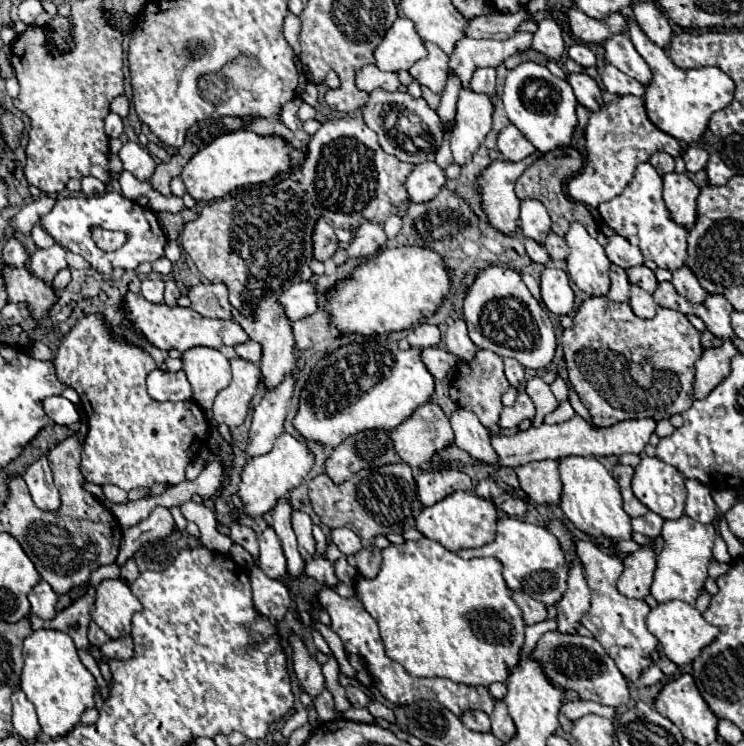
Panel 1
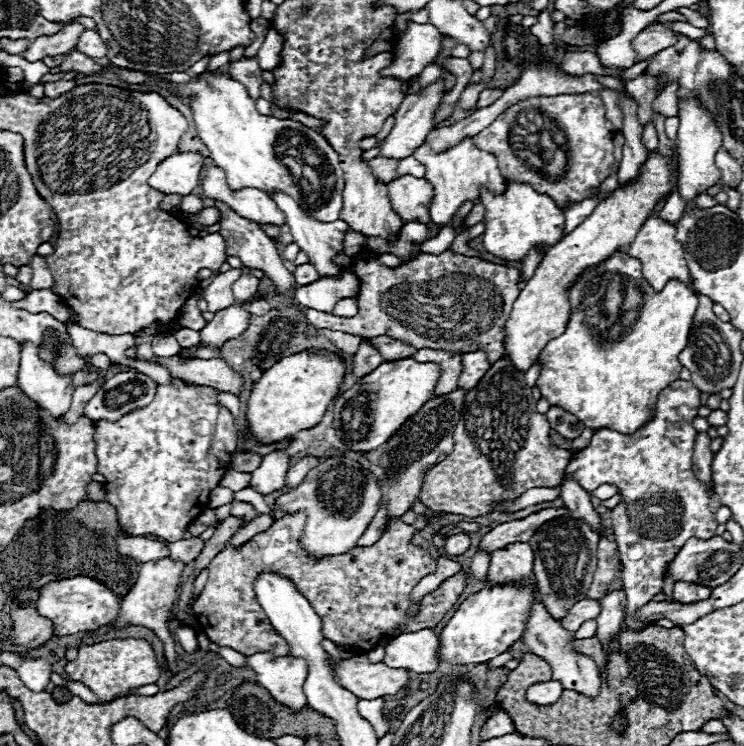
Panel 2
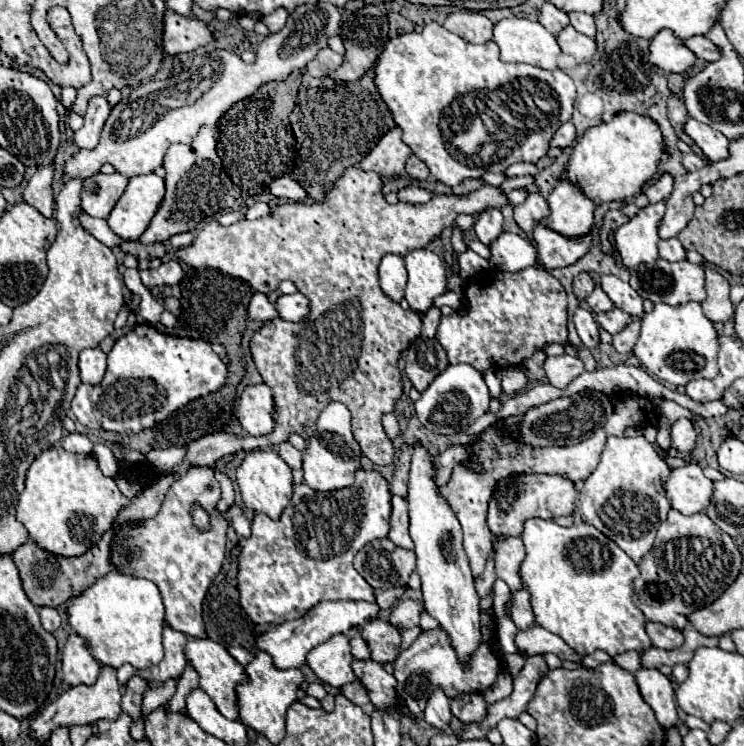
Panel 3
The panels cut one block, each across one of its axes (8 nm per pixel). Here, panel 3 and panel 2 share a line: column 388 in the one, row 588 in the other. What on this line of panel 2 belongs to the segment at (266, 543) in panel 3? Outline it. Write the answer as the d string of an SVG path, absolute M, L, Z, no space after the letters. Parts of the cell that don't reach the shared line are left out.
M510 584L490 586L480 590L478 594L468 596L440 632L440 660L446 660L450 664L476 666L506 652L516 640L522 638L532 600L534 594L530 588L516 588Z

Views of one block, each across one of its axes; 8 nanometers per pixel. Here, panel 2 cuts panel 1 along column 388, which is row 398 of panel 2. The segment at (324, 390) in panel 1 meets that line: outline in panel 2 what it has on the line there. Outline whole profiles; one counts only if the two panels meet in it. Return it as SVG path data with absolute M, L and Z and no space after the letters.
M412 358L382 362L350 390L342 392L334 404L334 428L344 446L354 452L376 450L432 398L438 376L438 364L432 362L416 362Z

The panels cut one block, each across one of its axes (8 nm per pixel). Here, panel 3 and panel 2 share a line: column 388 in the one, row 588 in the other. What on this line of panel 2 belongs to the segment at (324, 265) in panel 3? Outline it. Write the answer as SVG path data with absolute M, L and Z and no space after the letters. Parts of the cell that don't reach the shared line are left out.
M298 512L294 516L282 516L278 518L266 532L256 534L250 542L246 542L240 548L226 548L222 550L218 556L212 558L212 562L208 564L208 582L200 594L200 598L194 602L192 610L204 630L204 634L216 642L218 646L226 646L232 648L244 656L252 656L256 652L272 652L274 656L286 656L288 654L288 644L280 638L280 634L272 628L272 624L268 622L266 614L262 612L256 596L254 596L254 580L262 570L272 570L278 572L286 578L290 578L296 588L304 594L304 598L312 604L312 608L316 610L316 614L322 620L322 632L328 640L332 640L334 644L346 644L350 646L354 652L368 652L372 650L380 638L384 638L384 634L390 634L394 628L398 628L400 624L406 626L406 632L416 632L420 628L434 628L444 614L454 606L454 602L458 600L458 596L462 594L462 590L468 584L468 576L464 572L458 572L456 576L444 580L440 584L440 588L432 594L428 594L422 600L422 608L420 614L416 618L406 618L406 612L410 608L410 592L412 588L426 576L432 574L436 570L436 562L430 558L430 554L422 548L412 546L412 536L414 536L414 526L404 524L400 520L392 520L388 524L388 530L382 534L382 538L368 546L368 548L354 548L352 552L340 554L340 556L328 556L328 558L320 558L320 560L306 560L302 548L300 548L300 534L306 522L306 514Z

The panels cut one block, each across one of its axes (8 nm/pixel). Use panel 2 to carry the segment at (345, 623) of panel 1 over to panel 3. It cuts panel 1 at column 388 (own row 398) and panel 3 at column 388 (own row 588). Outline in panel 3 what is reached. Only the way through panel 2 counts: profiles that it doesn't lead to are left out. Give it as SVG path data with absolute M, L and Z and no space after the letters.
M370 620L362 628L362 638L370 648L370 656L374 662L394 662L400 652L400 632L384 620Z

